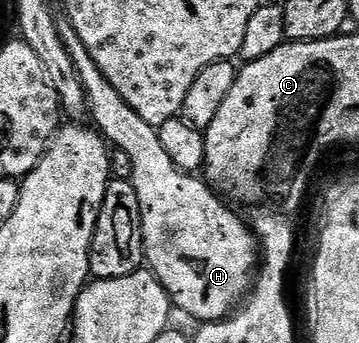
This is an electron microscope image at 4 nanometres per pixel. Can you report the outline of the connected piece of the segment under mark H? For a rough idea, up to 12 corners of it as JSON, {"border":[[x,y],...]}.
{"border":[[58,28],[95,130],[130,157],[147,270],[177,312],[225,319],[253,228],[176,168],[159,130]]}

